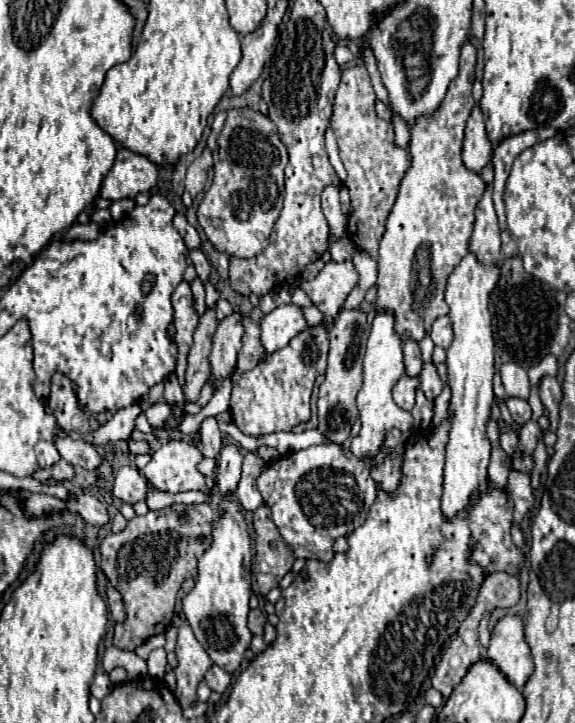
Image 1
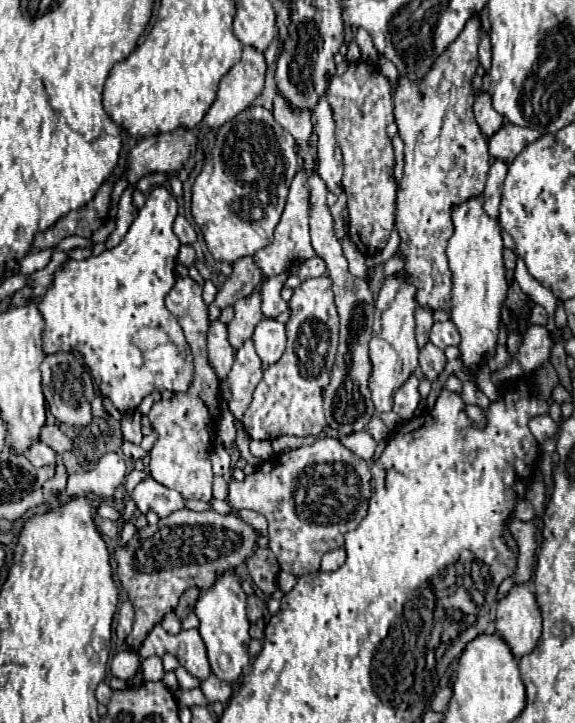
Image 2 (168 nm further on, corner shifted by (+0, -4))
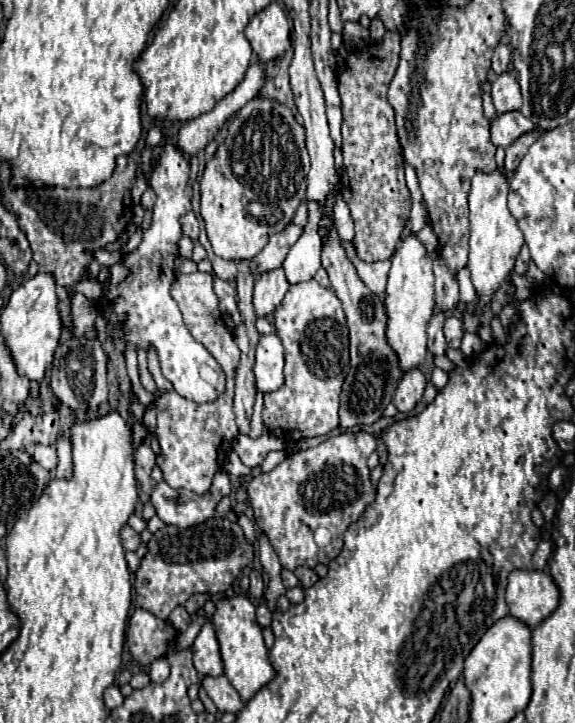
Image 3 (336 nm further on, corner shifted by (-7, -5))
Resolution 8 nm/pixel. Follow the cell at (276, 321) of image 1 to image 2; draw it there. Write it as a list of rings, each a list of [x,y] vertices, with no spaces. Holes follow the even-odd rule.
[[[262,318],[252,334],[256,354],[262,360],[262,366],[274,364],[280,360],[286,348],[286,326],[274,318]]]

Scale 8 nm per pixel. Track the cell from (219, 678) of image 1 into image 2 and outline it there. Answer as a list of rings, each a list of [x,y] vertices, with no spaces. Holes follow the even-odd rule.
[[[214,674],[210,678],[206,678],[200,688],[202,688],[202,692],[204,692],[204,696],[208,698],[210,704],[216,702],[216,700],[218,702],[228,702],[230,696],[232,696],[232,686],[228,682],[216,678]]]

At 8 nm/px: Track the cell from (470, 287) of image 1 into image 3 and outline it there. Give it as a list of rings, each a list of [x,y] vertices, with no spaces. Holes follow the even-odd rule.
[[[495,169],[491,173],[479,171],[473,177],[471,185],[471,195],[469,195],[469,221],[471,221],[471,241],[469,241],[469,271],[471,271],[471,281],[475,285],[475,291],[479,295],[479,301],[475,305],[475,311],[479,313],[489,301],[491,295],[499,289],[501,283],[507,281],[507,275],[511,273],[513,259],[523,247],[523,233],[515,221],[515,217],[507,209],[507,193],[509,193],[509,181],[503,171]]]

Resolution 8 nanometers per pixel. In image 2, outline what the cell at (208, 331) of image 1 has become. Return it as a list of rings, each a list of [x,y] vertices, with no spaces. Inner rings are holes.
[[[240,258],[234,264],[232,276],[224,282],[224,286],[218,290],[214,302],[208,306],[208,320],[210,322],[218,320],[222,308],[234,306],[236,300],[250,296],[258,284],[260,284],[260,270],[256,270],[252,258]]]

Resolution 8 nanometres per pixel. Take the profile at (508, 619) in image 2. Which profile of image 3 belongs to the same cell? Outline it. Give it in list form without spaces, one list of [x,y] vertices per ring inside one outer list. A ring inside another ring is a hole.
[[[515,569],[507,577],[507,607],[513,617],[535,627],[549,617],[559,603],[559,587],[553,577],[537,569]]]

